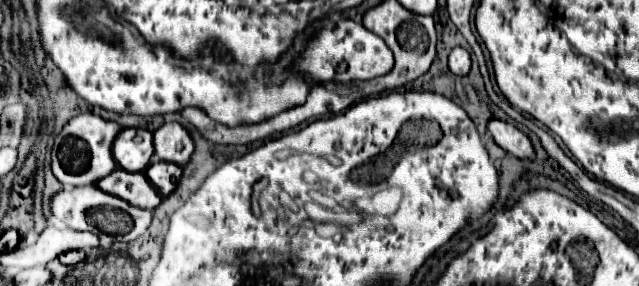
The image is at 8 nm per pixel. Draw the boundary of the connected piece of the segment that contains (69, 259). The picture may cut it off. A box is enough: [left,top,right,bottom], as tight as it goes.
[58,250,84,266]

